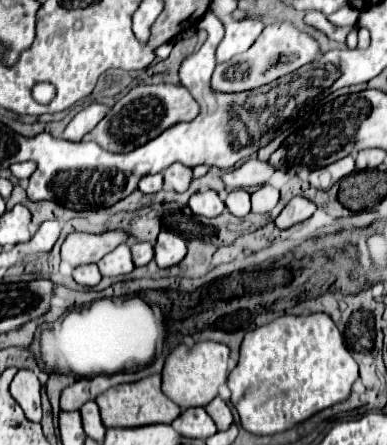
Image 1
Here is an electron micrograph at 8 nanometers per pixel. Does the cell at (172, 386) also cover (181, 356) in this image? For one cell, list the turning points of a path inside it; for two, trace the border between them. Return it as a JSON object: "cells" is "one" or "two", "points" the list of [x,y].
{"cells":"one","points":[[184,371]]}

